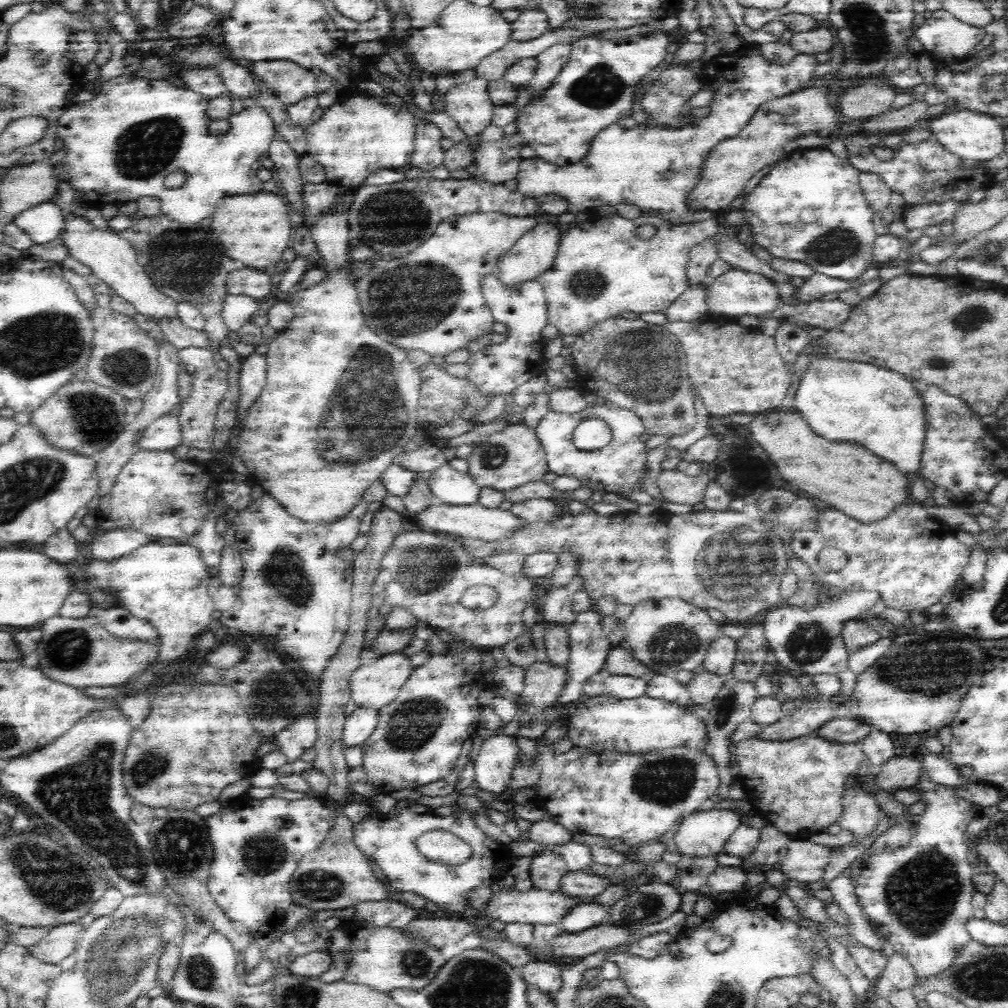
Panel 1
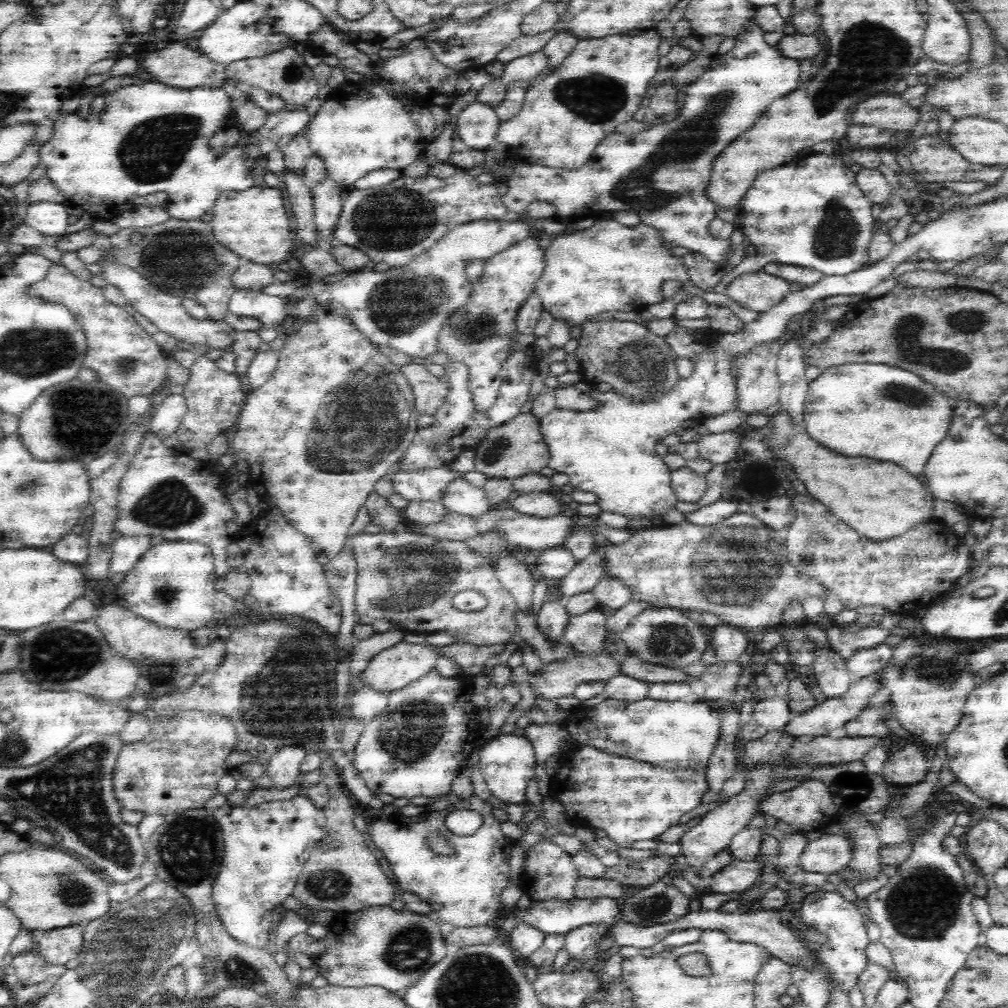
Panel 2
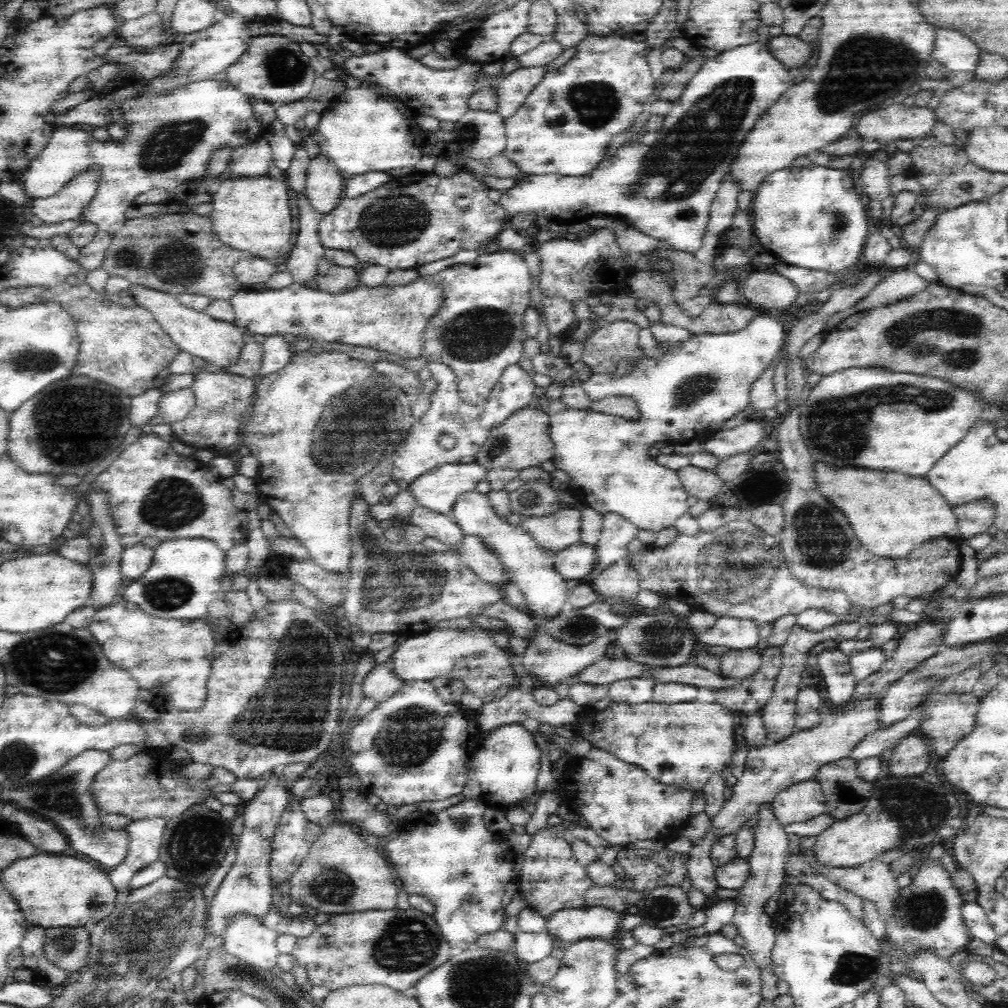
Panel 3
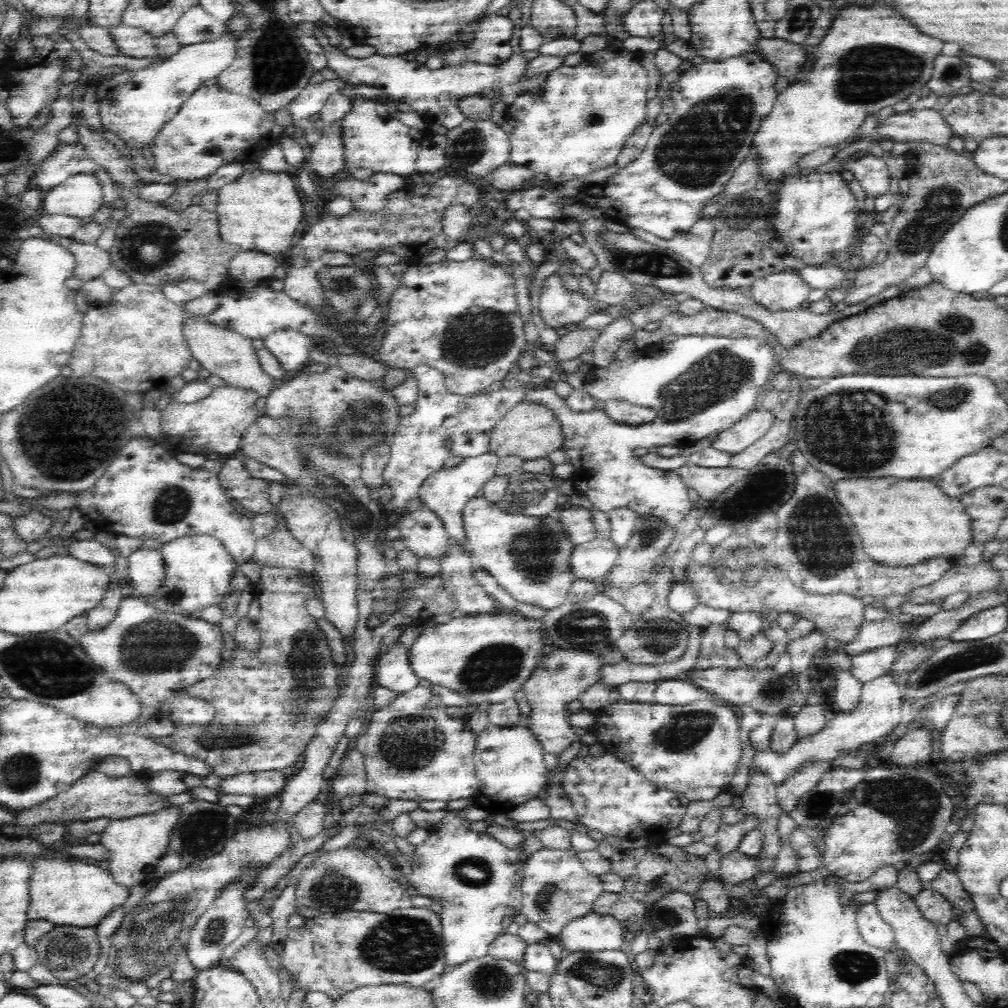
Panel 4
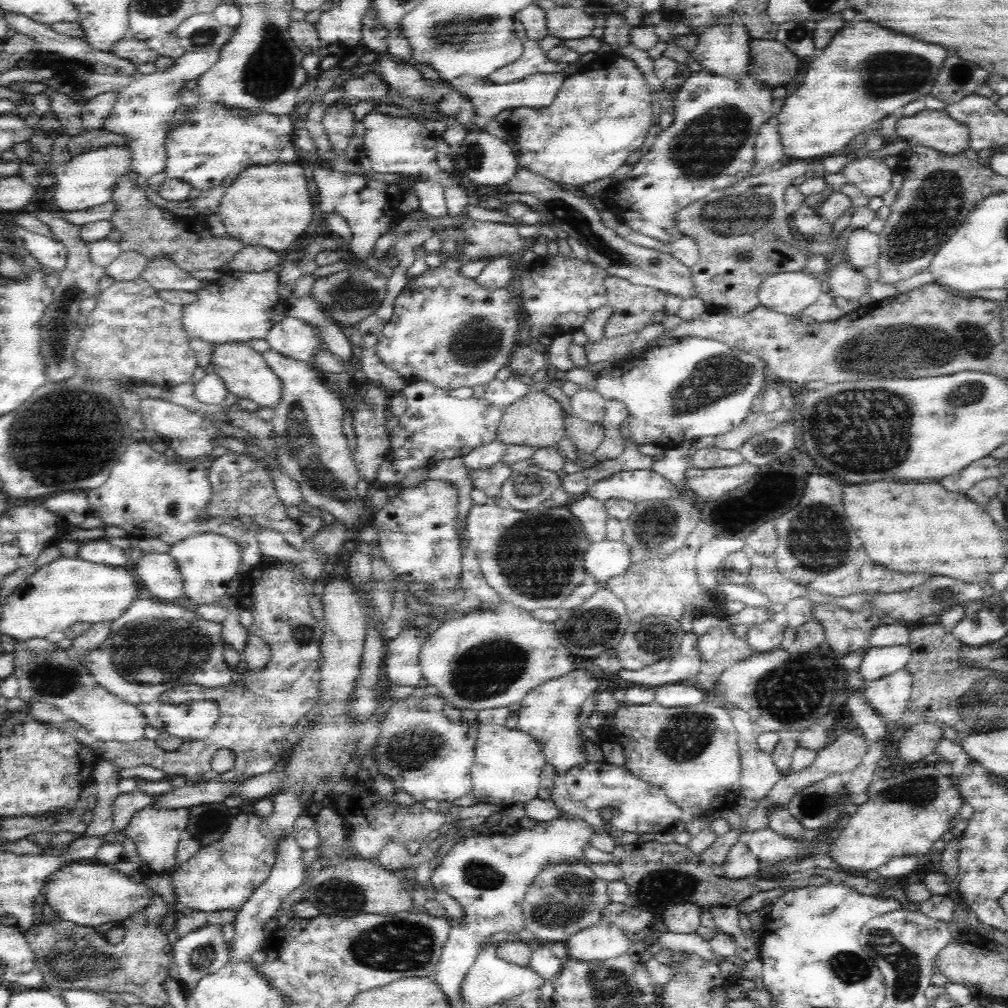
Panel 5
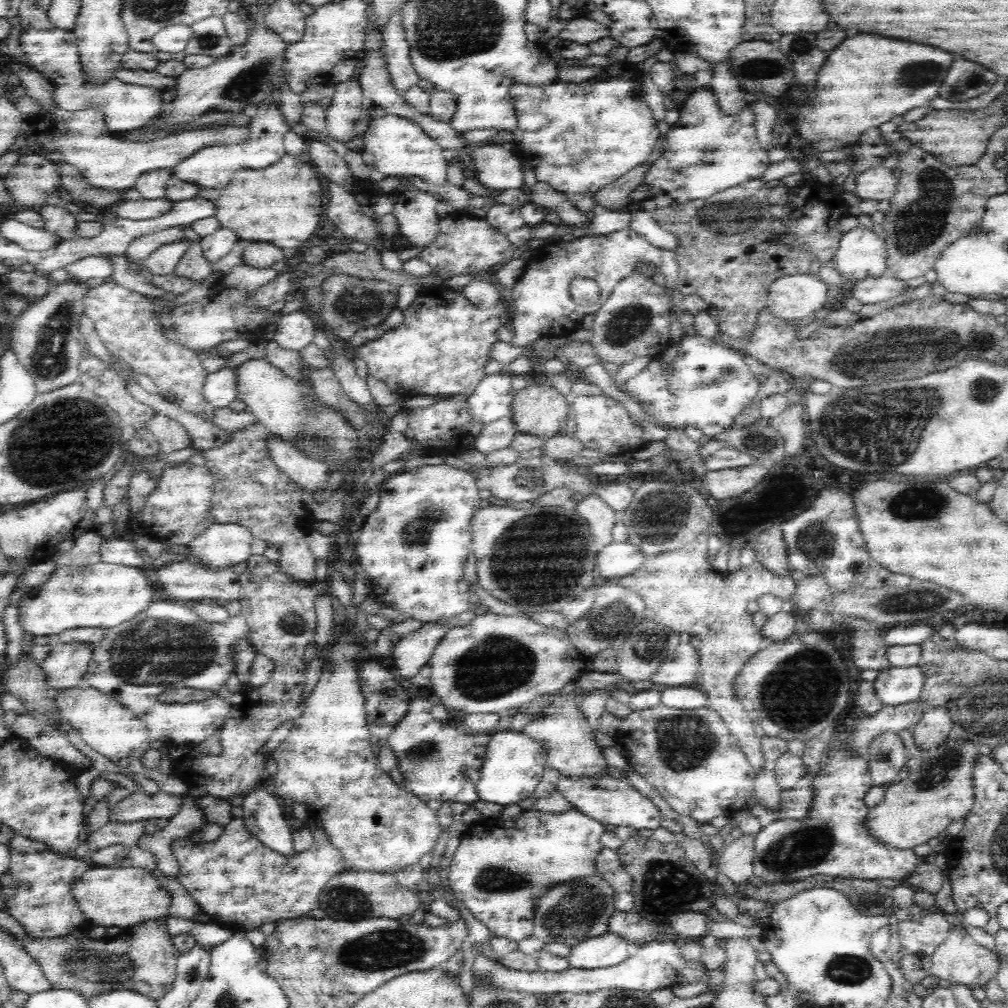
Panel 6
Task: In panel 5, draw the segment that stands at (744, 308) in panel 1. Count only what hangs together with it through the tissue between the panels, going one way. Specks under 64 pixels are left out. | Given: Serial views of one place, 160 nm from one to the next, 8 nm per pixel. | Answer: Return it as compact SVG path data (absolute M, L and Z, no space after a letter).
M779 272L769 277L768 280L762 282L762 288L760 288L758 294L760 304L788 317L799 318L801 312L814 304L823 292L821 282L804 272Z

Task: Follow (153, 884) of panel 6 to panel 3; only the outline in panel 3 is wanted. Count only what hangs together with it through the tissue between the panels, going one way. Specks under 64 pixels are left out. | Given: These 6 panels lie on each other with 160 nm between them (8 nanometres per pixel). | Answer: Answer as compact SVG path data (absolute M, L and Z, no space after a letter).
M38 853L15 860L1 875L5 888L16 899L29 925L54 927L85 927L107 918L119 903L117 890L108 873L96 864L77 857Z

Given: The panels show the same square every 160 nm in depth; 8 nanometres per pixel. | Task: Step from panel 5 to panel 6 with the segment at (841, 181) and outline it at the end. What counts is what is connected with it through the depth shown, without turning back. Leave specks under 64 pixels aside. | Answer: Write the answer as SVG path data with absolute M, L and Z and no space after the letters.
M884 165L864 172L858 178L855 193L861 200L889 200L895 192L897 176Z

